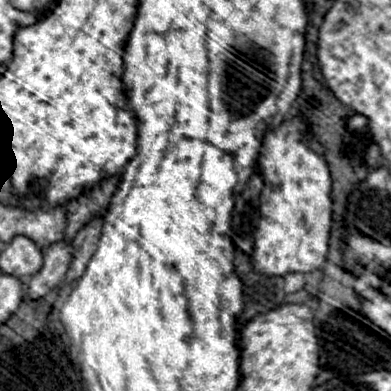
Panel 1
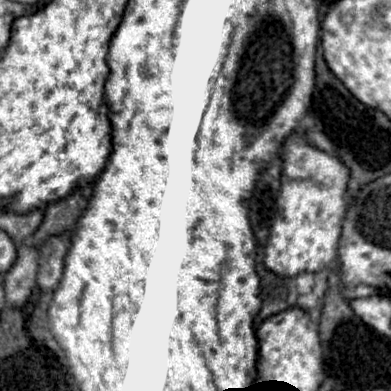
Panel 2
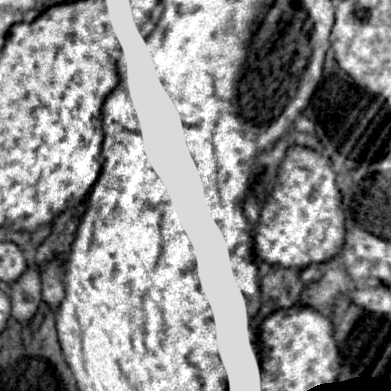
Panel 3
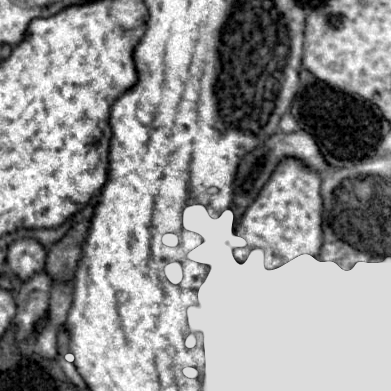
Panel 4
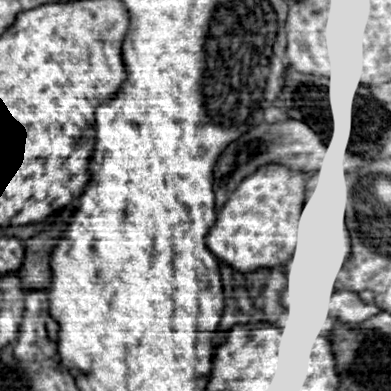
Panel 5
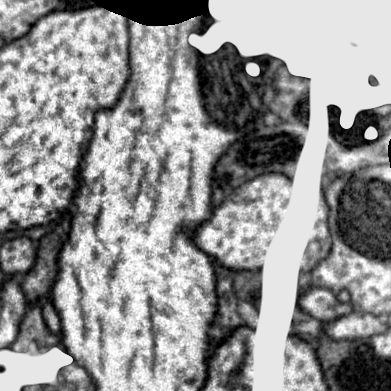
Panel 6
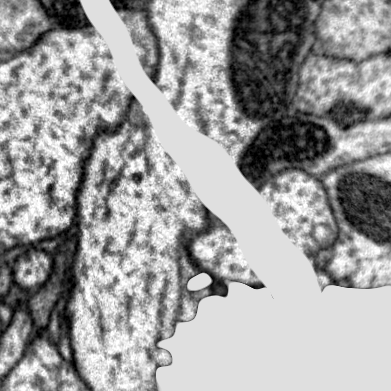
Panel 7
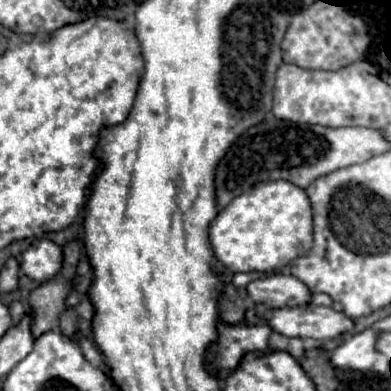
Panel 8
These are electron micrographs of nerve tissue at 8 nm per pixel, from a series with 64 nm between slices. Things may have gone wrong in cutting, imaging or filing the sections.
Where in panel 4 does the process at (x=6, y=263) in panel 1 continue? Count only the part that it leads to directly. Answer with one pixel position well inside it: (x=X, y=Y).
(x=27, y=256)

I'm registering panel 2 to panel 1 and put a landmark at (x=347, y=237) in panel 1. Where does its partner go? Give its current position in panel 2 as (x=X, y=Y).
(x=359, y=237)

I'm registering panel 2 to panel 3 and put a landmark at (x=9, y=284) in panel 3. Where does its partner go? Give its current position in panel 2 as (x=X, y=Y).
(x=1, y=275)

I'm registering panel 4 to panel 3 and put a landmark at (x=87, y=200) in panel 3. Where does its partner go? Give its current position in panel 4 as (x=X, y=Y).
(x=102, y=196)

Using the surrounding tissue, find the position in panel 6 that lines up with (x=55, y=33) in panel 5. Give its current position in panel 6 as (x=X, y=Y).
(x=63, y=38)

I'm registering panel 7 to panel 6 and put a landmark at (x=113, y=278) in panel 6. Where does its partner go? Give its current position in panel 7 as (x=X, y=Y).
(x=114, y=292)

